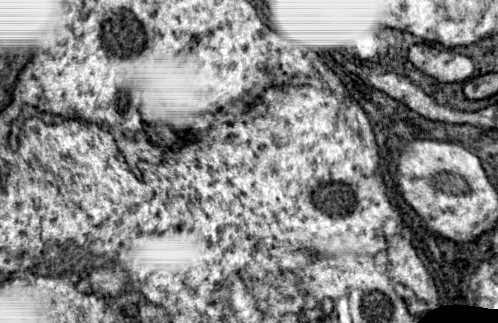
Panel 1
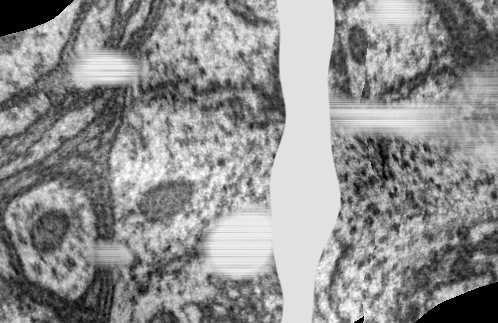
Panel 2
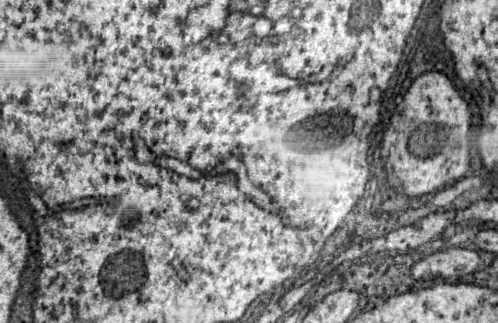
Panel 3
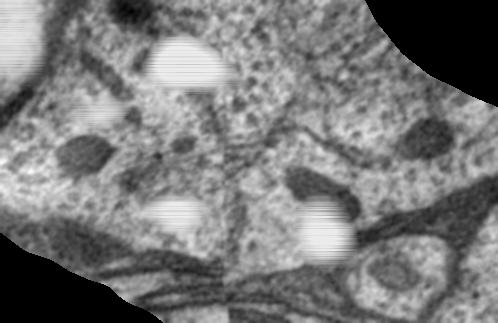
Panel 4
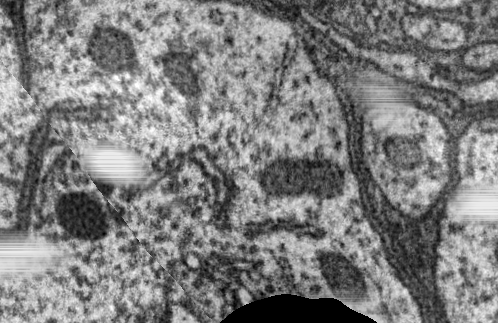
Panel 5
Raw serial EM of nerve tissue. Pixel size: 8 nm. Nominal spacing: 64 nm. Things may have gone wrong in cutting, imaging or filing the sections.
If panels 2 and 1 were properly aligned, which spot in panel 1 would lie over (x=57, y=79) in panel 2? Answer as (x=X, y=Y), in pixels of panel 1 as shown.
(x=389, y=37)

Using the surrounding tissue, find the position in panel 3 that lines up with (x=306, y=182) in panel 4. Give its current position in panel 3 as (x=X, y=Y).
(x=296, y=133)

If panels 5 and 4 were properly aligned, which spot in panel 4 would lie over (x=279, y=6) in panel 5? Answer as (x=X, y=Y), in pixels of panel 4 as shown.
(x=186, y=271)

